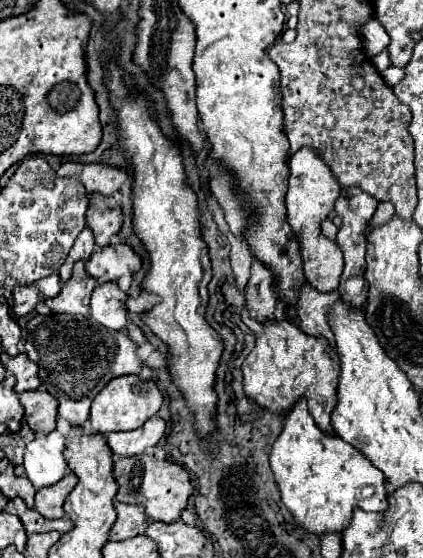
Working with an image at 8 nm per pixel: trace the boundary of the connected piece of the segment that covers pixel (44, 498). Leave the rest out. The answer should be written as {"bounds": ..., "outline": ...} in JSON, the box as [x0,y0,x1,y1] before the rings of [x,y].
{"bounds":[36,472,78,520],"outline":[[[68,472],[58,484],[54,486],[48,486],[48,488],[40,488],[36,492],[36,510],[48,518],[48,520],[54,520],[54,518],[62,518],[64,516],[64,510],[62,510],[62,504],[66,500],[66,496],[72,492],[72,488],[76,486],[78,478],[74,472]]]}

